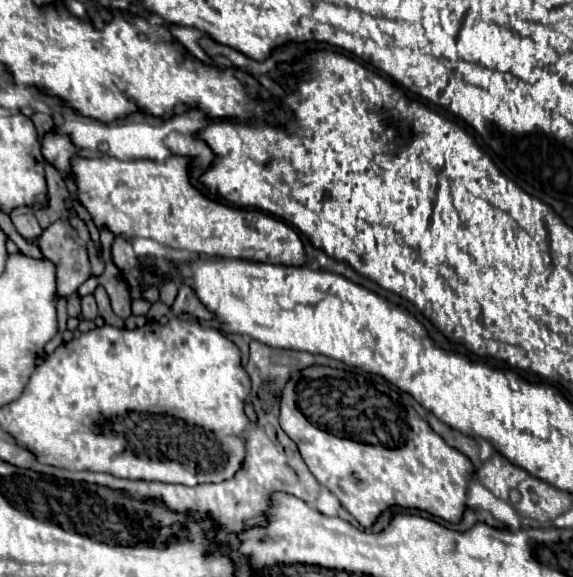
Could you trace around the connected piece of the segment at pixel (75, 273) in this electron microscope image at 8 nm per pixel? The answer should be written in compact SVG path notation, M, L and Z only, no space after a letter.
M55 220L51 222L43 232L41 232L41 238L37 238L37 246L41 248L43 256L53 260L57 264L57 294L59 294L59 300L57 302L57 321L58 332L56 336L45 345L45 353L53 353L57 347L63 343L62 334L67 329L67 296L75 294L77 288L91 276L91 262L89 262L89 254L87 250L77 242L77 236L75 236L75 228L67 222L67 220Z

